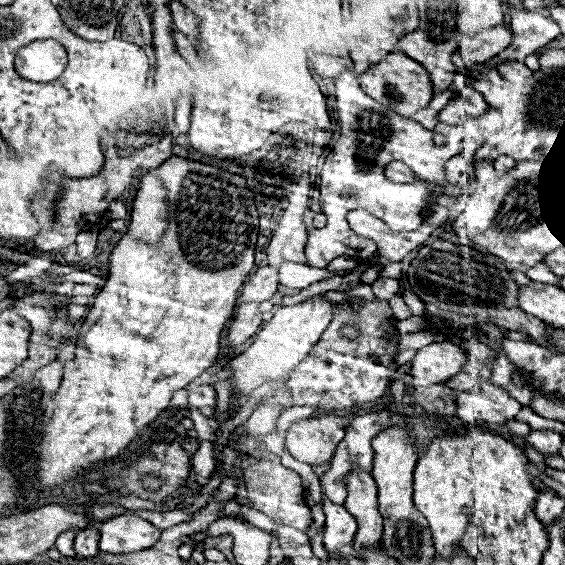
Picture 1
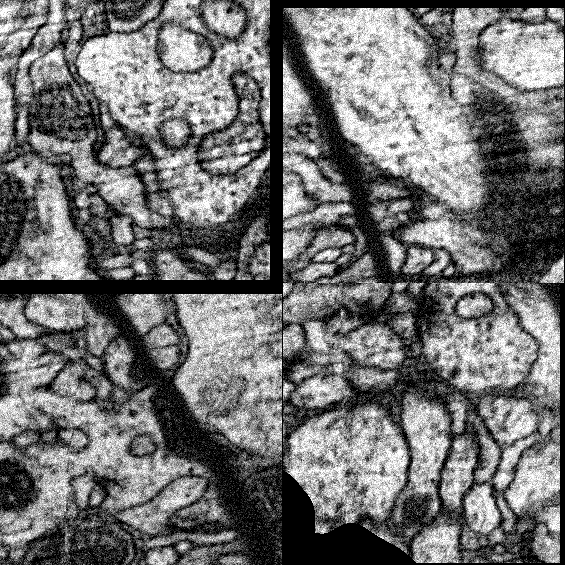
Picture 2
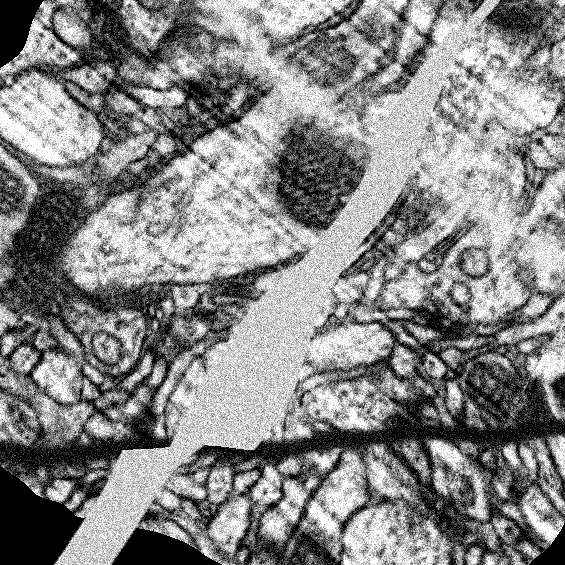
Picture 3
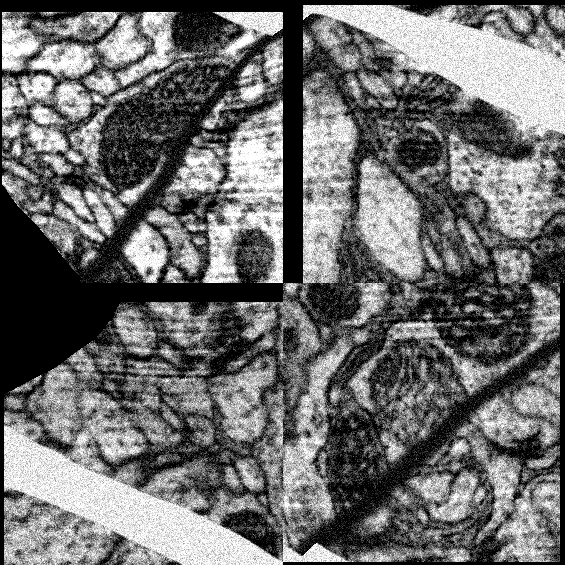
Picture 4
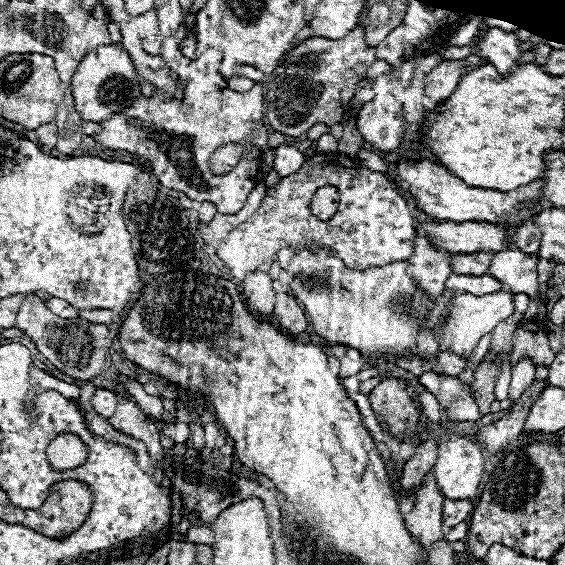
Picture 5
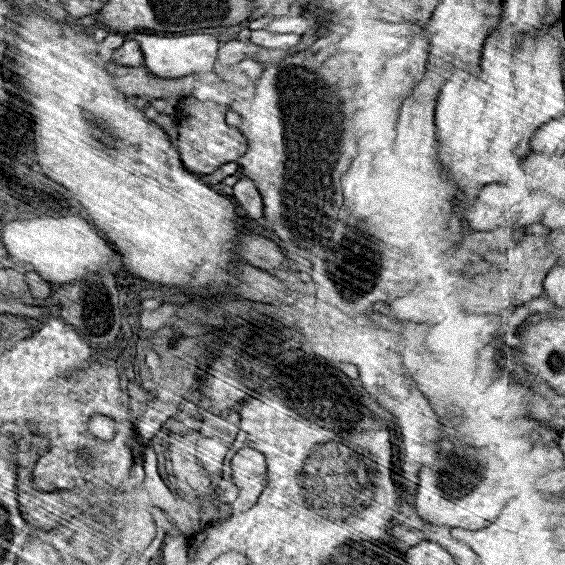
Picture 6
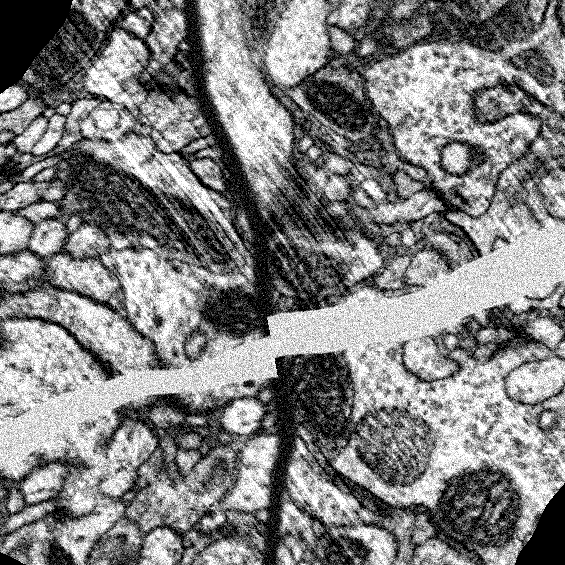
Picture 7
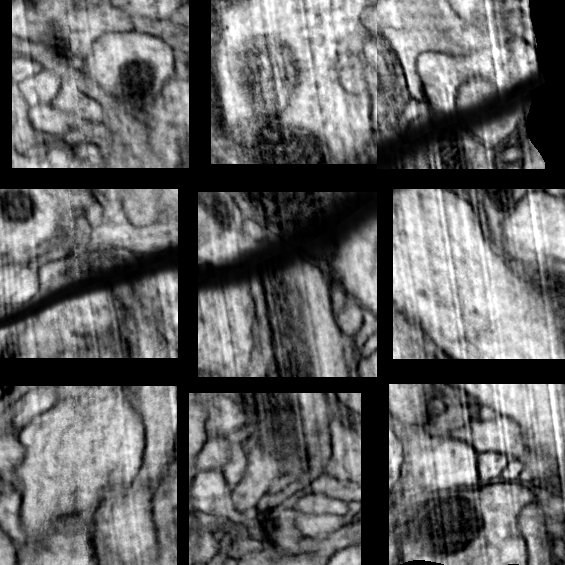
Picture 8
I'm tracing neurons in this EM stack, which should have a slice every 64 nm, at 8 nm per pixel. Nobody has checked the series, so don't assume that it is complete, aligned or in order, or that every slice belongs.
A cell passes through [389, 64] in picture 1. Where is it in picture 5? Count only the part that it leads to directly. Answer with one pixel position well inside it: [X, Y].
[106, 82]

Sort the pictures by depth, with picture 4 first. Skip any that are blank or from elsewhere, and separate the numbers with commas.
4, 6, 7, 8, 5, 2, 1, 3

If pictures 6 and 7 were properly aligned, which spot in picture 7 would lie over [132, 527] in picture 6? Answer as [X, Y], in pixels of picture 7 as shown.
[524, 226]

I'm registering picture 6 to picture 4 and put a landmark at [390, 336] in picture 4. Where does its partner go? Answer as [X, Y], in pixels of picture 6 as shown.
[393, 490]

